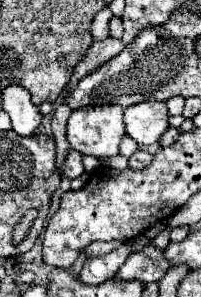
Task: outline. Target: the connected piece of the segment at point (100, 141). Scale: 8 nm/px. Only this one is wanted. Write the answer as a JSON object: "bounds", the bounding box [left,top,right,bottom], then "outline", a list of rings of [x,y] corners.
{"bounds":[68,105,126,157],"outline":[[[118,105],[72,111],[68,119],[70,147],[92,157],[118,155],[120,141],[126,133],[122,113],[124,109]]]}

